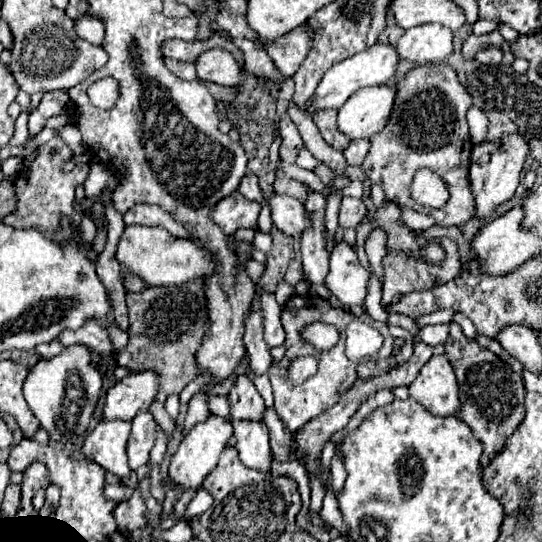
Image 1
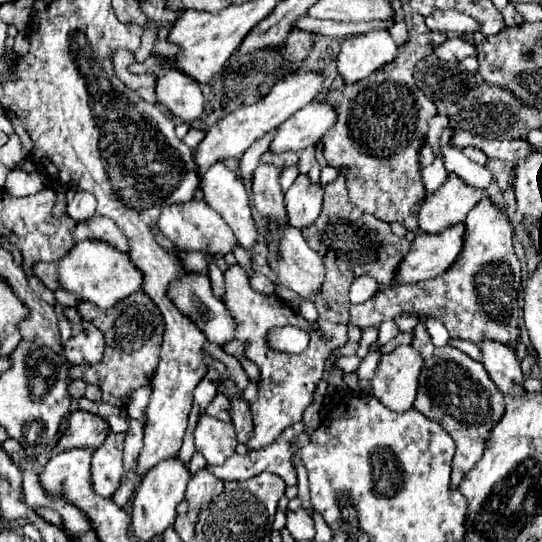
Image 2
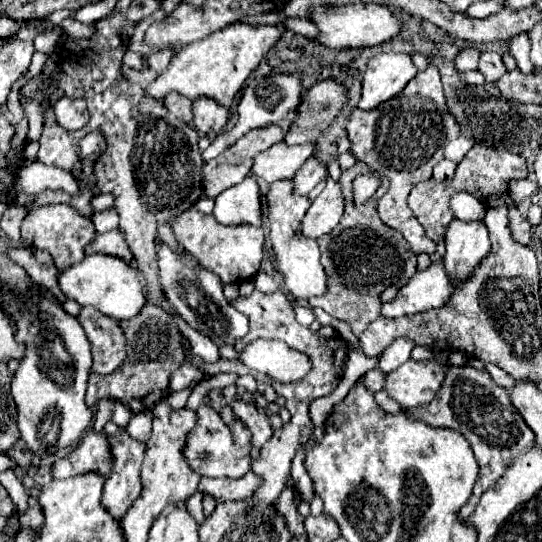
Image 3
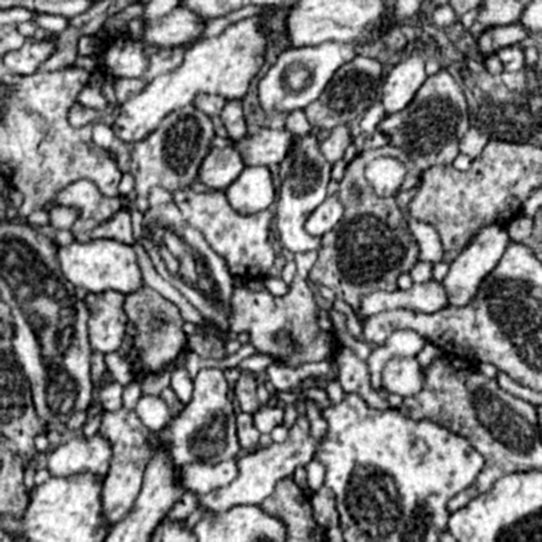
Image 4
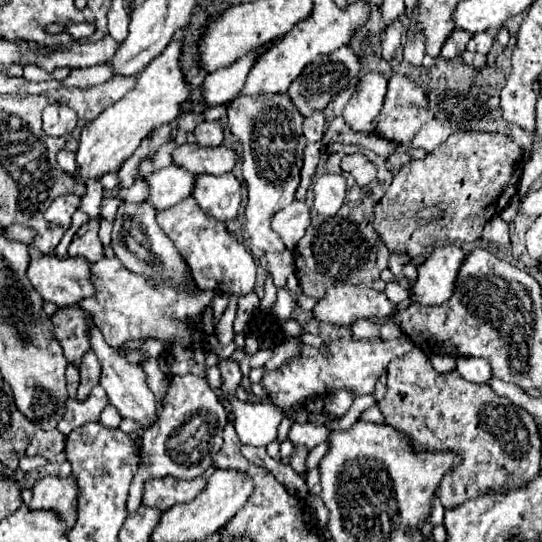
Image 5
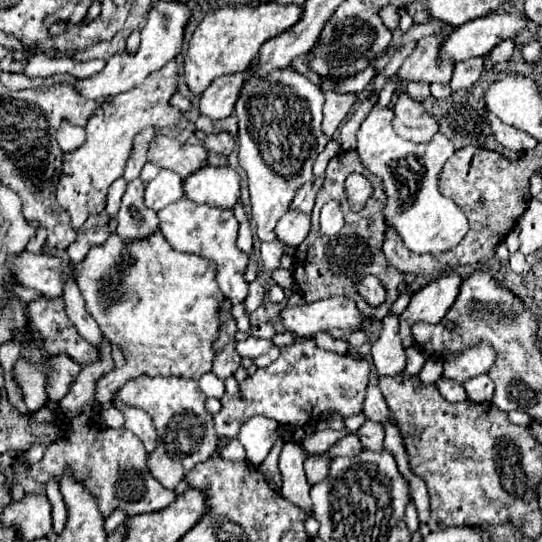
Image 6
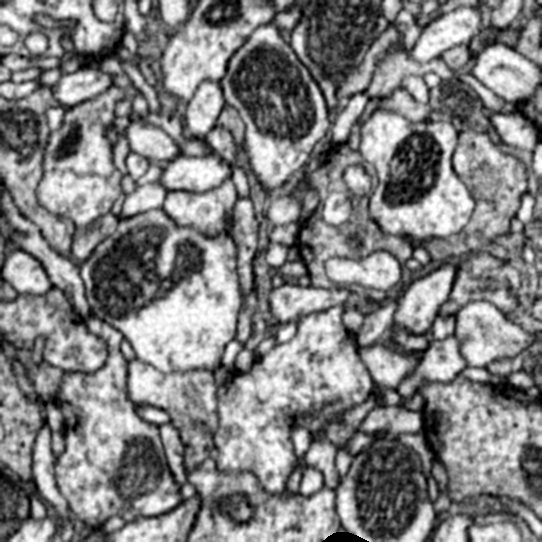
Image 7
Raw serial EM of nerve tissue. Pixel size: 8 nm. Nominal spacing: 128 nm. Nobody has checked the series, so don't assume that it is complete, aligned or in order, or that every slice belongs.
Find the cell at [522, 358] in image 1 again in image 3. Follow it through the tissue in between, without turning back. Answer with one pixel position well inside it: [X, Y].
[539, 413]

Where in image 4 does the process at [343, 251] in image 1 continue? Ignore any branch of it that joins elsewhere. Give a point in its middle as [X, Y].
[305, 177]

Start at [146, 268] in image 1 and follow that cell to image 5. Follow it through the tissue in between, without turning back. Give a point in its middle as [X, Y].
[66, 282]

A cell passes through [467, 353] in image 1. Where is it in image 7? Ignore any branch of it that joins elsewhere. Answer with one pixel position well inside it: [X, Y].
[495, 440]

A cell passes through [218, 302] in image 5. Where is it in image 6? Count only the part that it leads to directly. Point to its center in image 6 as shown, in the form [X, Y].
[226, 361]

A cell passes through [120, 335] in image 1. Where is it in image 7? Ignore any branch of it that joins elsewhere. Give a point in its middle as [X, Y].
[70, 345]

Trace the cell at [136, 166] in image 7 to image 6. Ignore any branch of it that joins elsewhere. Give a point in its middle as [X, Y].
[134, 223]

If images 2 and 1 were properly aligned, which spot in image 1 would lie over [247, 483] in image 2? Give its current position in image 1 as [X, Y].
[271, 476]

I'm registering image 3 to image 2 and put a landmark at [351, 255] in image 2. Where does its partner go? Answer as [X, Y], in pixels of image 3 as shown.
[375, 270]

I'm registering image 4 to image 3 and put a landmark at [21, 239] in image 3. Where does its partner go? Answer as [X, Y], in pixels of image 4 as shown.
[36, 219]

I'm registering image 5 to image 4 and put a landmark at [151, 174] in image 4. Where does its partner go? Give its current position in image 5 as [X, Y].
[120, 185]

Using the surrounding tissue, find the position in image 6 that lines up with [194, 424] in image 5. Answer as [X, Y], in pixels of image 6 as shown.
[187, 424]

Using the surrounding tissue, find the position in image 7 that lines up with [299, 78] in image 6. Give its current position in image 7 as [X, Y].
[294, 63]

